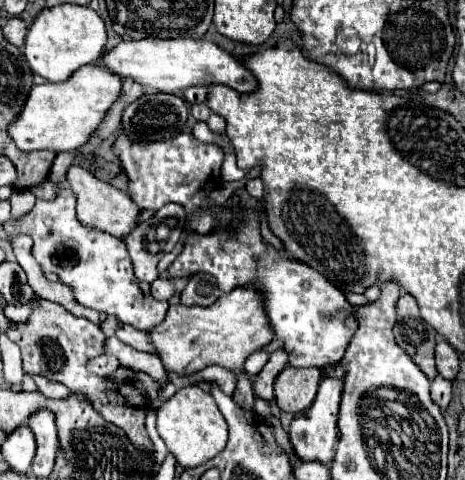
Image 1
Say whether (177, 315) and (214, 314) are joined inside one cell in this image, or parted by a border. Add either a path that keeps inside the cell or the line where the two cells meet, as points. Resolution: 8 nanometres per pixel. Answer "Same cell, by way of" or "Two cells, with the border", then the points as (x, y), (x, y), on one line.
Same cell, by way of (189, 316)

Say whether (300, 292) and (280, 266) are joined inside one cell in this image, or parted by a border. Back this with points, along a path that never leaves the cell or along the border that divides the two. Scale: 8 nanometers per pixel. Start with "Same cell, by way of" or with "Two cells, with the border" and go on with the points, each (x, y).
Same cell, by way of (287, 280)

